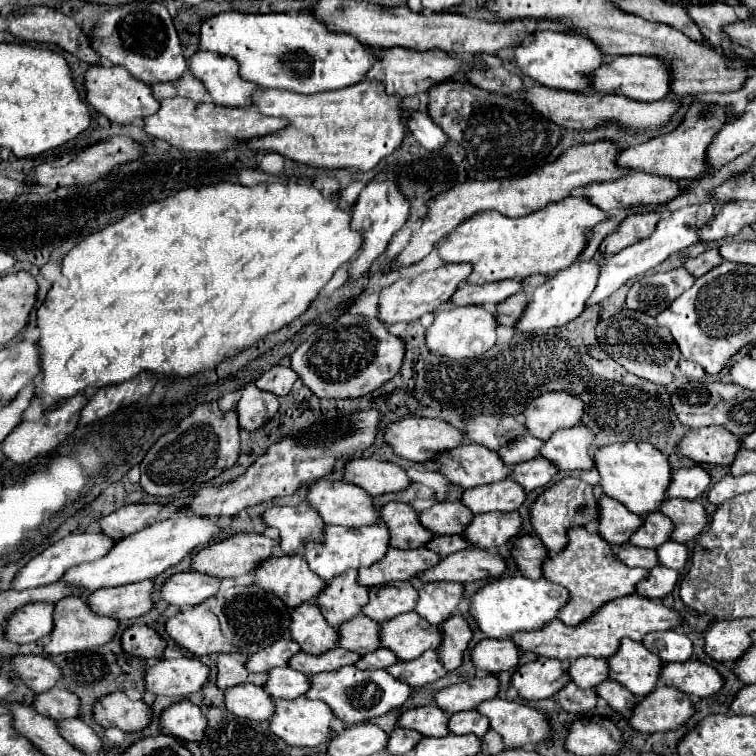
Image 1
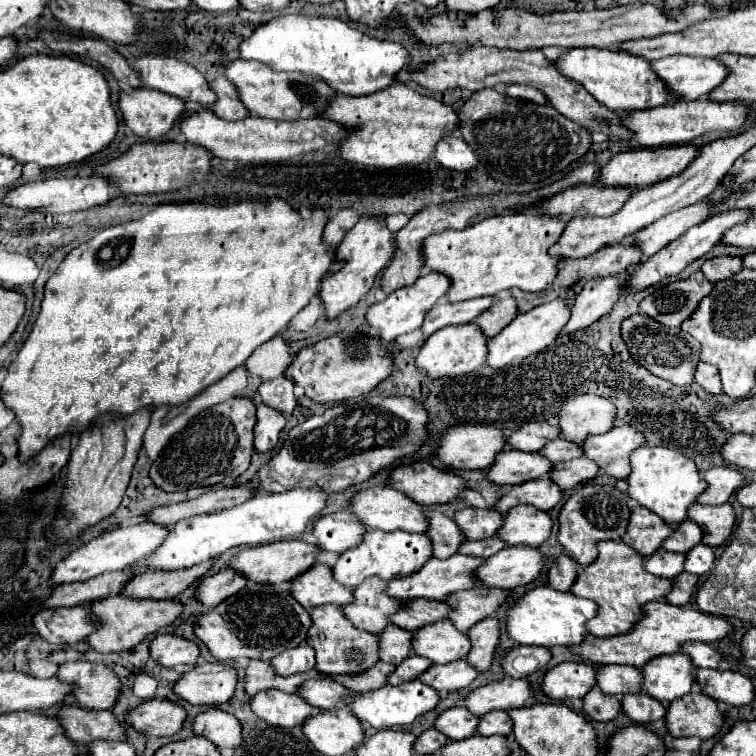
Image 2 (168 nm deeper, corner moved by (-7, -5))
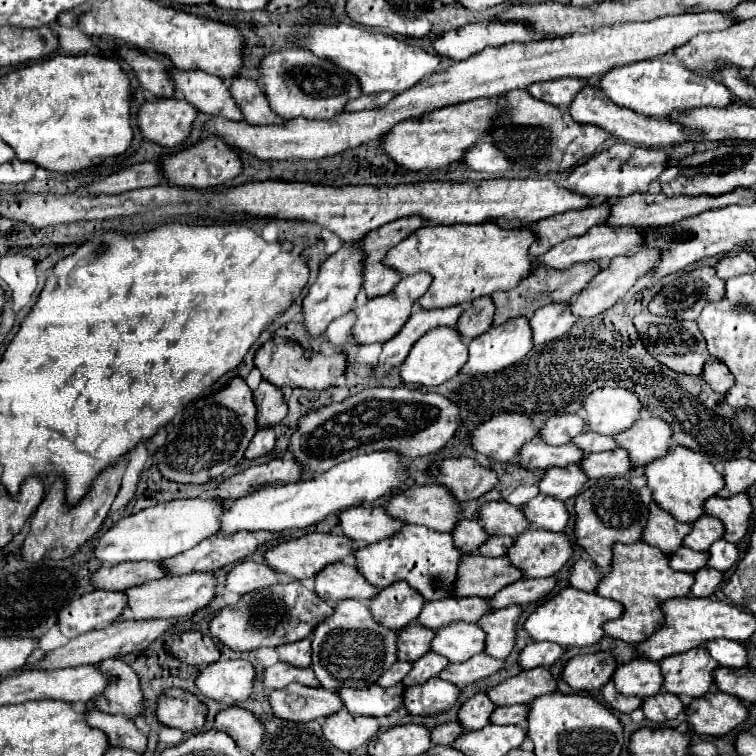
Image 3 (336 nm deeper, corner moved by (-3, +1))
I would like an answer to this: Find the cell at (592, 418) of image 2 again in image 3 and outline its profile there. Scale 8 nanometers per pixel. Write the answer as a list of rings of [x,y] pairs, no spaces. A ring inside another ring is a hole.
[[[600,388],[584,398],[586,424],[596,434],[616,434],[640,416],[640,400],[622,388]]]

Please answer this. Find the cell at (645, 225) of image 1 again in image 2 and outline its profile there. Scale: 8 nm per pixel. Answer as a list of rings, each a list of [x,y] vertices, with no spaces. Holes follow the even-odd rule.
[[[628,242],[600,248],[600,252],[586,256],[584,260],[564,258],[558,264],[558,276],[550,286],[552,296],[570,300],[580,292],[580,288],[584,288],[588,280],[614,274],[622,276],[626,268],[636,264],[640,258],[642,258],[640,250]]]

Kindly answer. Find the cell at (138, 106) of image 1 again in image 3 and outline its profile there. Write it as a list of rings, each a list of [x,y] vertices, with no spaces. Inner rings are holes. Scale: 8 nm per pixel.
[[[154,98],[142,102],[138,128],[142,136],[166,148],[182,146],[190,134],[196,108],[180,98]]]

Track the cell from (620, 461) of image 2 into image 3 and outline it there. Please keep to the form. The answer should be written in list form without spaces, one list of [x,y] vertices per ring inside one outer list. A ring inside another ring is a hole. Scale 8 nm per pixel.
[[[642,416],[628,430],[614,434],[618,448],[624,448],[630,456],[630,466],[640,468],[652,458],[660,458],[668,452],[672,430],[660,418]]]

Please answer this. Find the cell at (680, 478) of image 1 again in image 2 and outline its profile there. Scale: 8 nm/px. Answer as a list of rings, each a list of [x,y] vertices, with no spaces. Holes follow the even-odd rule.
[[[712,468],[704,474],[704,480],[708,482],[708,490],[698,498],[700,504],[724,504],[730,500],[732,494],[736,494],[742,488],[744,476],[736,468]]]

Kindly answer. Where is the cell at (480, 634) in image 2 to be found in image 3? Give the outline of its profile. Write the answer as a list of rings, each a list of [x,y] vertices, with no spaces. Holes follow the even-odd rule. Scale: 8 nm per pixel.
[[[508,606],[492,614],[486,614],[478,620],[478,626],[486,634],[484,652],[488,652],[488,656],[504,660],[510,654],[510,650],[514,648],[514,638],[516,638],[514,626],[520,614],[522,614],[520,606]]]

